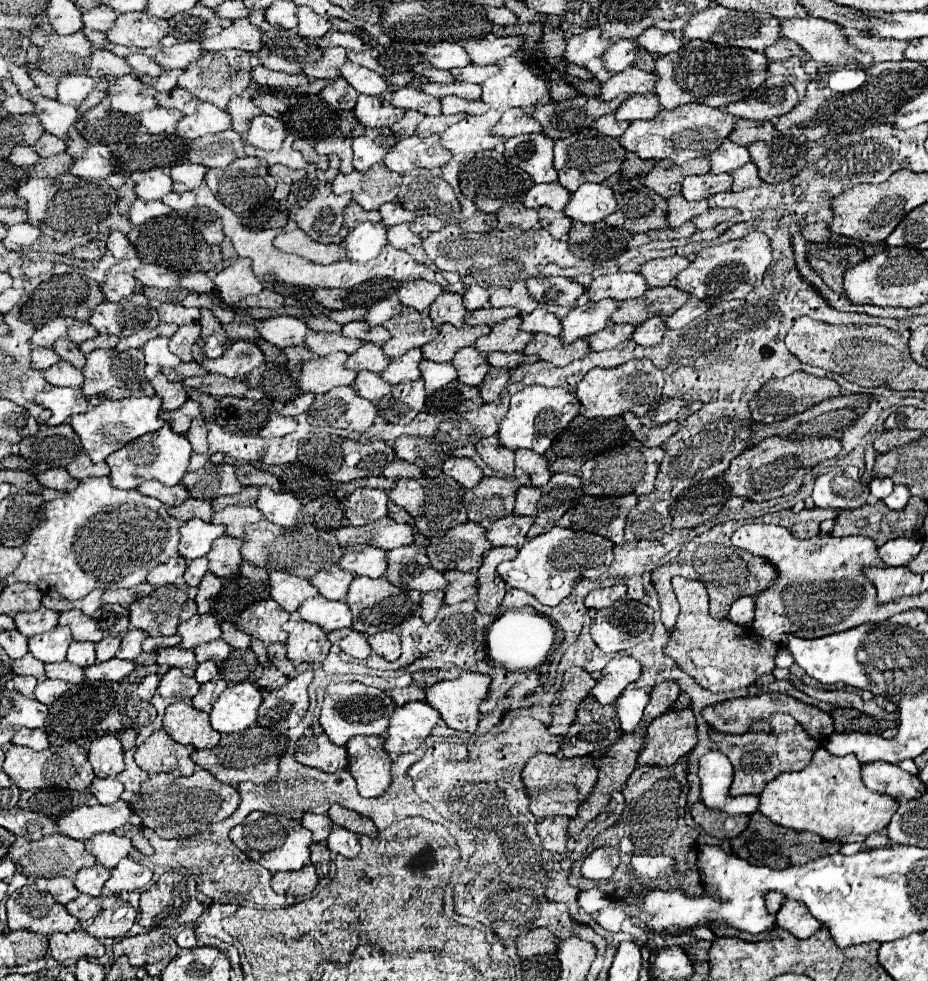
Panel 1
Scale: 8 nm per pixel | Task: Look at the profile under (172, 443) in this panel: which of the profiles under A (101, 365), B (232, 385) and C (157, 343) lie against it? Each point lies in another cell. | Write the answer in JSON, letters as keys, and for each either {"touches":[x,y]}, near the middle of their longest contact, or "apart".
{"A":"apart","B":"apart","C":"apart"}

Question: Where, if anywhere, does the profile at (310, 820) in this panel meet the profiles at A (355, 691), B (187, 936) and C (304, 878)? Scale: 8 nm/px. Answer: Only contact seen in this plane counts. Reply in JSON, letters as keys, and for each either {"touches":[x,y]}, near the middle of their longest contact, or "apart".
{"A":"apart","B":"apart","C":"apart"}

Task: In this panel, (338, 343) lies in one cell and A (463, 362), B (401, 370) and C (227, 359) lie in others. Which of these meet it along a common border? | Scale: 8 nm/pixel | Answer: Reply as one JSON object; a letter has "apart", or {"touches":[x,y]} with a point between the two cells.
{"A":"apart","B":"apart","C":"apart"}

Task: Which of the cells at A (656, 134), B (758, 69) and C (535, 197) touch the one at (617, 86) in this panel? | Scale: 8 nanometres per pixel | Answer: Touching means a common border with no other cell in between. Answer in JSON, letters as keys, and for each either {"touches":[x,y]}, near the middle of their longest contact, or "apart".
{"A":"apart","B":{"touches":[656,80]},"C":"apart"}

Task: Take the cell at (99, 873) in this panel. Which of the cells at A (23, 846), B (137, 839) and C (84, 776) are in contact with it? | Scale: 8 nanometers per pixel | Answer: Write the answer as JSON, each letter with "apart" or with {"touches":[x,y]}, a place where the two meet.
{"A":{"touches":[83,867]},"B":"apart","C":"apart"}

